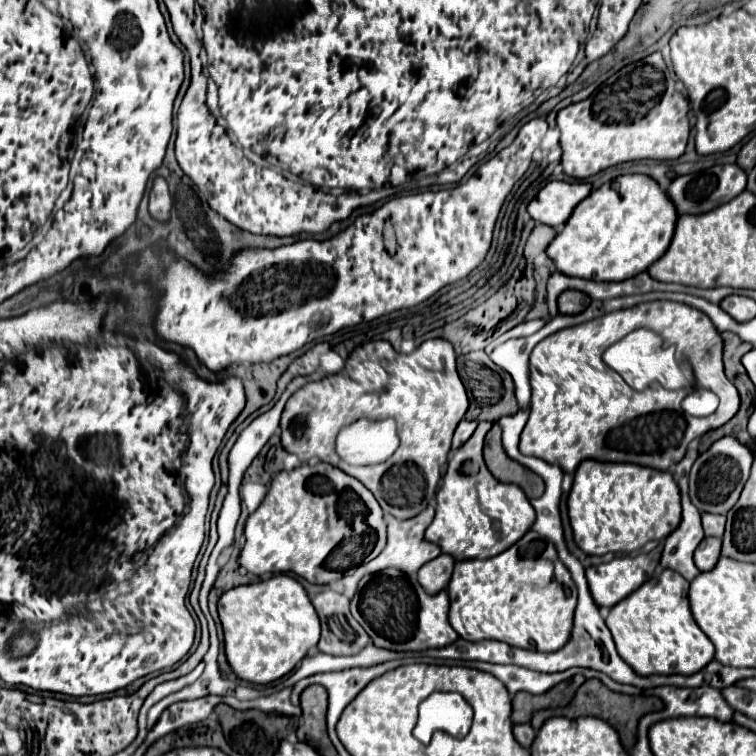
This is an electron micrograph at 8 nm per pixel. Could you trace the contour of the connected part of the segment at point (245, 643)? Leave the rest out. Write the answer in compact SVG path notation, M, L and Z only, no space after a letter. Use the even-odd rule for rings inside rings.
M276 575L226 591L218 601L218 615L224 629L224 651L232 671L254 685L266 685L290 673L320 639L320 619L304 587L288 575Z

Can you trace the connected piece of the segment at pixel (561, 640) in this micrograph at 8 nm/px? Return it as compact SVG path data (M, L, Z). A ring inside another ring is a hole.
M528 531L518 543L504 553L490 559L458 561L448 585L450 597L450 625L466 641L496 639L512 647L530 651L558 651L566 645L572 631L572 617L576 607L576 585L556 555L554 545L542 535Z

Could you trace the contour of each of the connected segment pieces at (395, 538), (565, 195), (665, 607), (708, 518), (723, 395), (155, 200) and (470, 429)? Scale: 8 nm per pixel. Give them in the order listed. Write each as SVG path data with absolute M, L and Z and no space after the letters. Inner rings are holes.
M426 507L420 515L416 515L416 517L412 517L412 519L406 519L406 521L398 521L396 517L386 515L384 521L386 521L388 543L386 543L384 551L382 551L376 559L372 559L372 561L366 565L366 573L376 575L378 571L384 571L384 569L388 569L388 567L394 567L394 569L398 569L398 571L402 571L402 573L406 573L406 575L414 575L424 563L436 559L436 557L440 555L440 547L424 539L424 531L426 531L426 527L432 523L432 519L434 519L434 507Z
M550 181L538 191L538 195L528 203L526 209L534 221L550 227L560 227L568 221L574 207L590 195L590 191L590 183Z
M664 569L610 609L606 625L614 637L618 655L638 675L694 675L714 659L714 645L690 613L688 585L682 575Z
M702 513L702 527L704 527L704 535L706 537L722 537L724 523L726 523L726 517L724 515Z
M652 301L652 303L640 303L630 309L620 309L614 313L608 313L604 317L592 319L588 323L562 329L544 341L540 341L532 355L530 355L530 387L532 387L532 403L530 403L530 417L528 423L520 435L520 451L522 455L538 457L546 463L558 465L564 473L574 473L580 461L594 459L602 463L634 463L642 467L652 467L658 471L666 471L672 463L678 463L686 447L692 439L722 427L728 423L740 407L740 397L736 387L726 379L724 375L724 365L722 365L722 339L716 331L716 327L710 323L710 319L684 303L676 301ZM634 329L652 329L658 335L664 337L666 347L674 345L676 347L676 359L678 363L688 361L692 371L694 371L694 381L696 383L706 383L710 391L714 391L720 399L718 409L708 415L708 417L690 417L684 415L680 409L680 403L684 399L684 391L688 389L678 389L678 391L666 391L660 383L654 383L652 387L644 391L634 391L616 371L612 371L604 361L602 353L620 341L624 335L628 335Z
M158 177L152 185L152 191L150 191L150 215L152 219L156 221L170 221L170 209L172 209L172 197L170 197L170 191L168 191L168 185L162 177Z
M462 419L460 423L458 423L458 427L456 427L456 433L454 433L454 439L452 439L452 451L456 451L458 447L462 447L468 439L470 439L470 435L474 433L474 429L476 429L476 421L466 421L466 419Z

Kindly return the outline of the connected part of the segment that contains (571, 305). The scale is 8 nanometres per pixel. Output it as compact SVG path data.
M566 291L558 297L558 311L562 315L574 315L574 313L582 313L588 305L590 305L590 297L586 293L580 291Z

